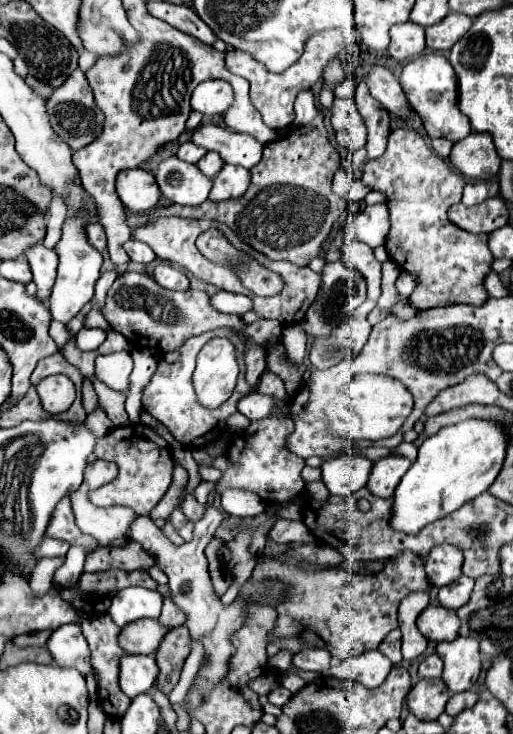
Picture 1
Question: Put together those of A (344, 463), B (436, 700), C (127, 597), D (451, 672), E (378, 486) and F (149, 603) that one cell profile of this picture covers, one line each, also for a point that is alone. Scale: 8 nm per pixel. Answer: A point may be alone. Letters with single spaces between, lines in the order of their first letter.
A
B
C F
D
E

